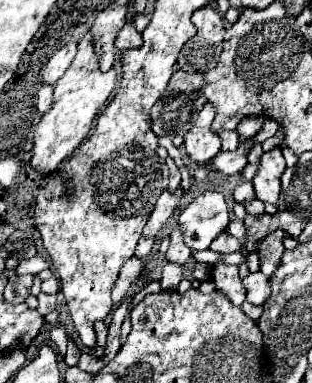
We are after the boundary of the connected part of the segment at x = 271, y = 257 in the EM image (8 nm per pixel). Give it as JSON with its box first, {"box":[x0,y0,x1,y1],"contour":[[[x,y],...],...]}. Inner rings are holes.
{"box":[259,230,283,278],"contour":[[[275,230],[271,232],[269,236],[265,236],[261,240],[261,246],[259,246],[259,260],[261,260],[261,272],[269,278],[271,276],[271,270],[277,268],[277,262],[283,254],[283,234],[281,230]]]}

